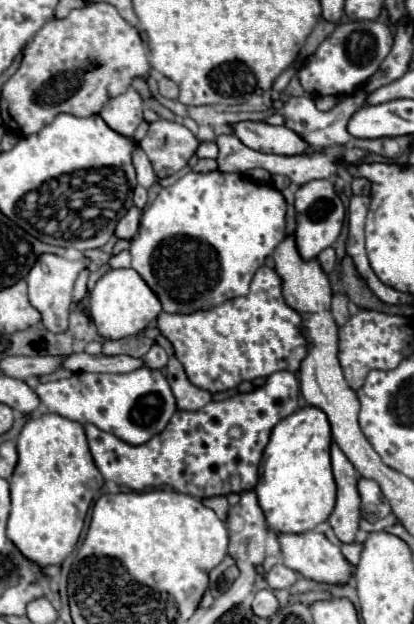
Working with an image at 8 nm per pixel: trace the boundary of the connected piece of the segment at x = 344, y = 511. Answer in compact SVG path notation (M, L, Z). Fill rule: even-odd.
M335 441L331 443L331 465L337 483L337 503L329 515L329 523L343 543L351 543L359 531L361 497L357 491L357 471Z

